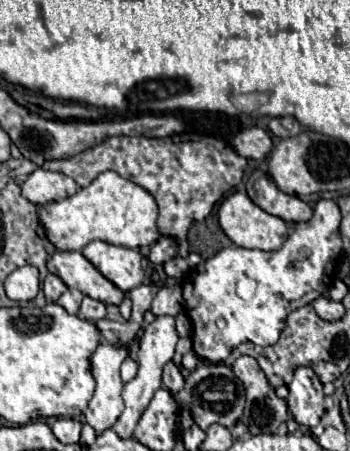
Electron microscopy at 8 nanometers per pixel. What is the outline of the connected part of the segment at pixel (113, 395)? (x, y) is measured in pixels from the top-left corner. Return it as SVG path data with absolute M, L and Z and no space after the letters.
M102 341L90 359L92 375L96 379L96 391L88 403L84 417L86 423L96 431L96 435L110 429L124 411L124 383L120 379L120 365L128 353L128 347L112 347L110 343Z

